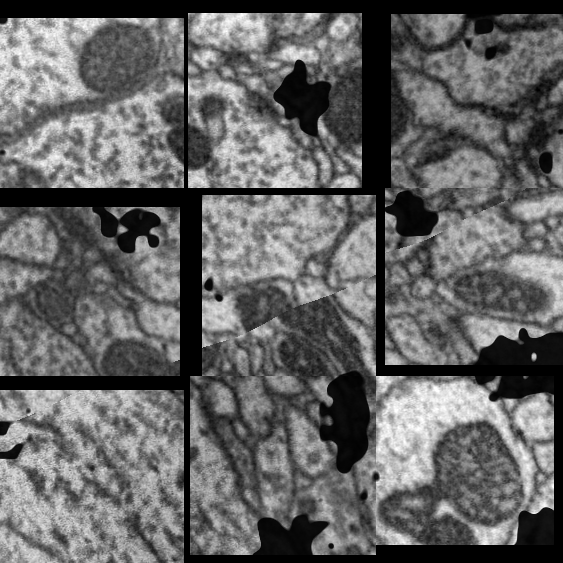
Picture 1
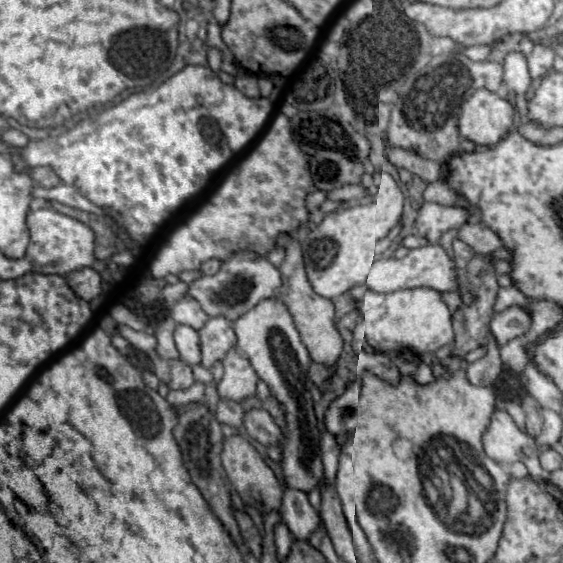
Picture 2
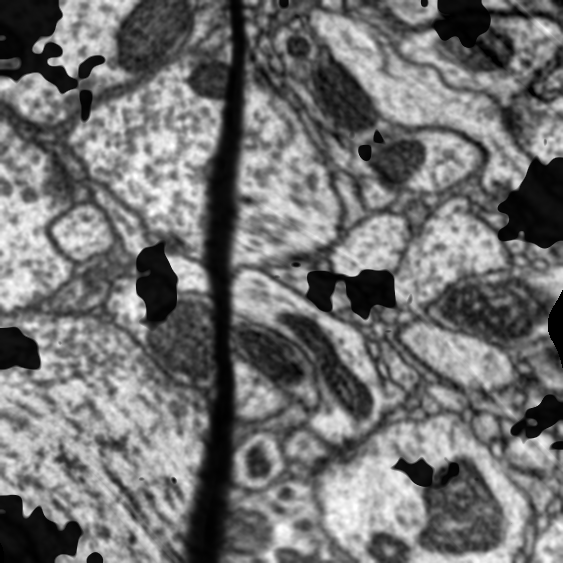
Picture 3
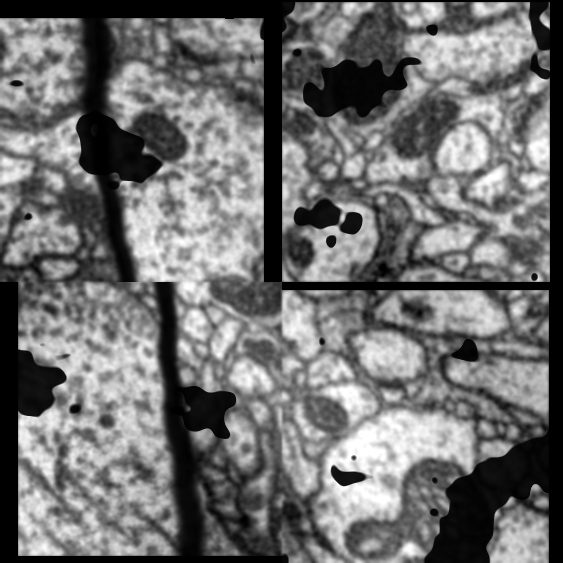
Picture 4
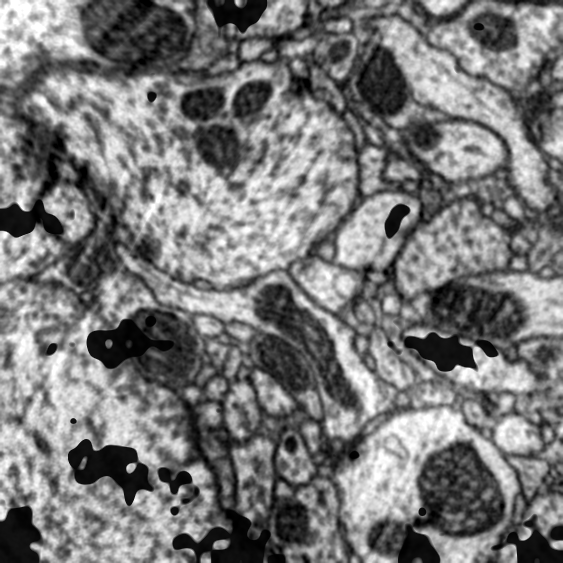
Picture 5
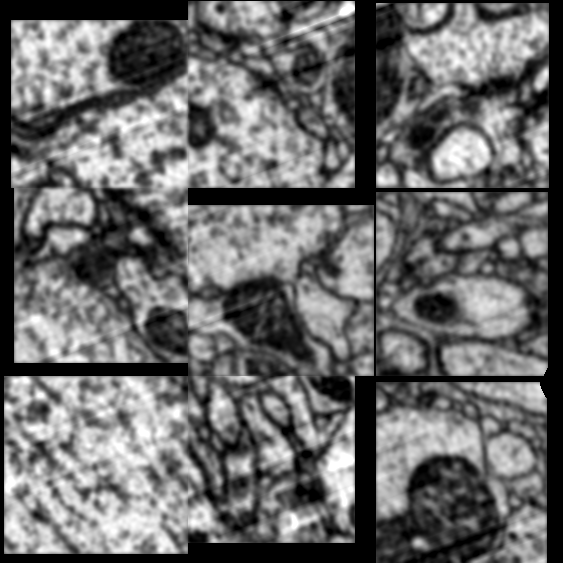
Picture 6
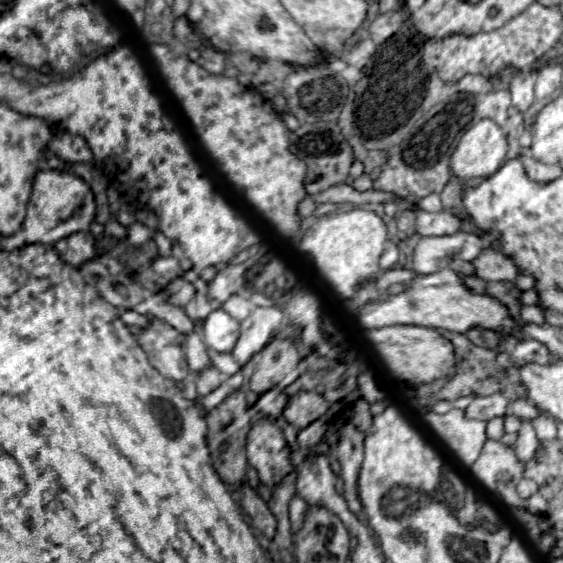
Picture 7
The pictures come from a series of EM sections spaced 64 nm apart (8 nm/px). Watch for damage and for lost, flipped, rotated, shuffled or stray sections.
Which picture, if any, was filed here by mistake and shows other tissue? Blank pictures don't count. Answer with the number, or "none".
none

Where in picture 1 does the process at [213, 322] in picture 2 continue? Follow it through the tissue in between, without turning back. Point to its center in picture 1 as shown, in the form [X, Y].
[256, 351]

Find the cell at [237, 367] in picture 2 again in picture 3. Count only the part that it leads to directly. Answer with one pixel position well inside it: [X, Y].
[254, 399]

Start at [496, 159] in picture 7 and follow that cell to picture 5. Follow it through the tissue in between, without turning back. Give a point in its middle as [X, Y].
[459, 150]

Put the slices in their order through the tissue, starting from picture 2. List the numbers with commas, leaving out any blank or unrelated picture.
2, 7, 4, 6, 1, 5, 3

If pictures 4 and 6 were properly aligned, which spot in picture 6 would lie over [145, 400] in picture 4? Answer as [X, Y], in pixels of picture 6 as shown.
[107, 400]

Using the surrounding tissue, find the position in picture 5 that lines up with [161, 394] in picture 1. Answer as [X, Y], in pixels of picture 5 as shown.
[150, 384]

